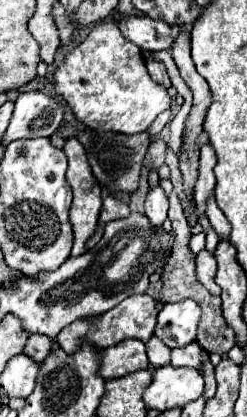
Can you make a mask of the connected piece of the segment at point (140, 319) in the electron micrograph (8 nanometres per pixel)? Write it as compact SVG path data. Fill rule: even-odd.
M146 293L132 295L132 297L127 297L120 305L116 305L114 309L110 309L104 315L98 315L98 317L92 317L92 319L74 321L56 339L58 339L60 347L64 351L68 351L68 353L72 353L72 351L78 349L78 341L88 341L88 343L92 343L92 345L96 345L100 349L118 345L124 339L148 341L152 337L152 333L154 333L154 327L156 327L156 315L158 315L156 301L150 295L146 295Z

